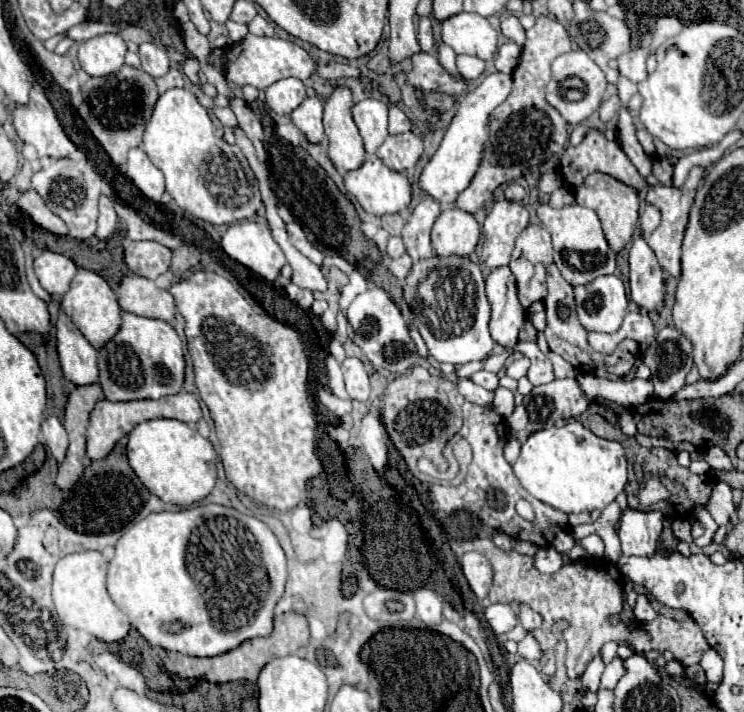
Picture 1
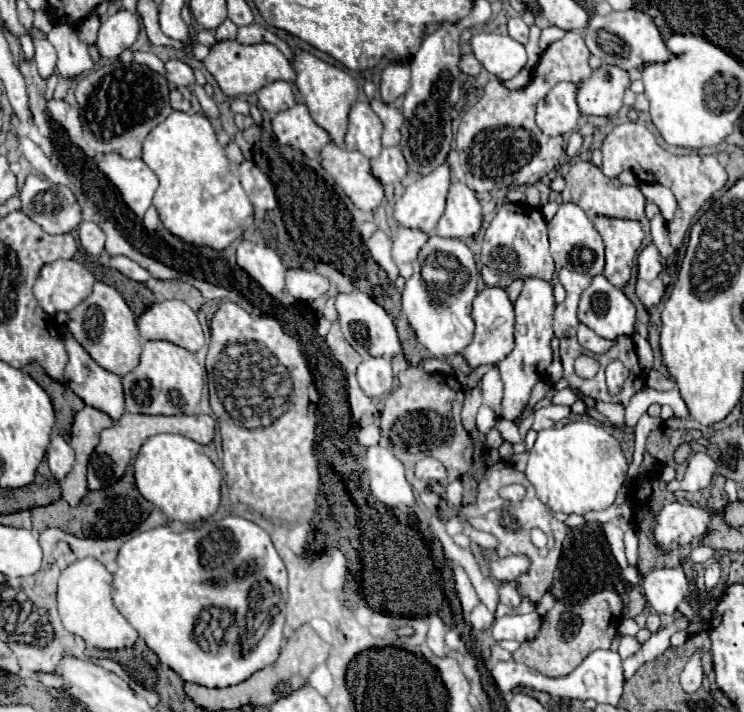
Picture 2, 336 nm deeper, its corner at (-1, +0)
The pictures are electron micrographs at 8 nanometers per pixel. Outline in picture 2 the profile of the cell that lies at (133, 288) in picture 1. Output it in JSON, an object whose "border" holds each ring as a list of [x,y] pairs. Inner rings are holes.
{"border":[[[164,300],[148,306],[138,318],[138,330],[144,340],[170,340],[190,352],[204,346],[198,316],[182,300]]]}

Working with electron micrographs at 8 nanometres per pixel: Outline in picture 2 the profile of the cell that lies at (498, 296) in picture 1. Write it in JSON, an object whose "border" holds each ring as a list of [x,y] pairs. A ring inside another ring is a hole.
{"border":[[[492,286],[484,288],[476,298],[474,298],[474,310],[472,310],[474,322],[476,322],[476,332],[474,340],[470,346],[464,348],[462,356],[464,360],[472,366],[478,368],[482,364],[498,364],[504,360],[512,348],[514,348],[514,306],[506,294],[504,288]]]}

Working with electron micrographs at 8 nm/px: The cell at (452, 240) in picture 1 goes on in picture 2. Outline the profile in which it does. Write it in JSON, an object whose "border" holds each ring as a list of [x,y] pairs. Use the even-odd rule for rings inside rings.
{"border":[[[454,180],[450,184],[446,210],[436,226],[436,234],[442,238],[466,240],[474,236],[482,226],[482,208],[474,192],[466,184]]]}

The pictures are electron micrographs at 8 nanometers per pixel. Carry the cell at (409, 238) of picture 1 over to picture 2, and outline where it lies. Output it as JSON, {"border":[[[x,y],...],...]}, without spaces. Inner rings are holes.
{"border":[[[398,228],[398,236],[394,238],[394,246],[392,246],[392,256],[396,266],[400,268],[400,274],[404,278],[410,276],[412,272],[412,262],[416,260],[420,248],[428,242],[428,234],[416,228]]]}

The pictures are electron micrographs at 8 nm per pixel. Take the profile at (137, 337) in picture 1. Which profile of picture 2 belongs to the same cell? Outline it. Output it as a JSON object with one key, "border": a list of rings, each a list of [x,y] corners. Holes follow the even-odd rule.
{"border":[[[148,340],[140,364],[122,376],[126,410],[132,414],[194,414],[204,388],[204,370],[186,348],[168,340]]]}

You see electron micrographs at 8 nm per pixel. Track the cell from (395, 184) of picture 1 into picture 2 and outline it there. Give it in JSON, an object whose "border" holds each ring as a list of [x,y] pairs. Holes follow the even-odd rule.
{"border":[[[330,142],[322,150],[322,166],[356,208],[374,210],[384,202],[384,186],[372,176],[370,160],[360,152],[350,152]]]}

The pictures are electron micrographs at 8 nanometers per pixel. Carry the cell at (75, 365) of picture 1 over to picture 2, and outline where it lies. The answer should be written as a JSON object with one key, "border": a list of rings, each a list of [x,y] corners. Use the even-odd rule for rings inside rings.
{"border":[[[64,330],[64,348],[68,352],[68,364],[66,364],[66,370],[64,370],[66,386],[78,398],[82,398],[88,406],[94,406],[94,408],[106,412],[112,420],[118,420],[118,416],[122,416],[122,412],[124,412],[124,396],[122,396],[120,376],[116,376],[116,374],[104,370],[102,366],[98,366],[92,360],[92,356],[82,348],[82,344],[68,330]]]}

